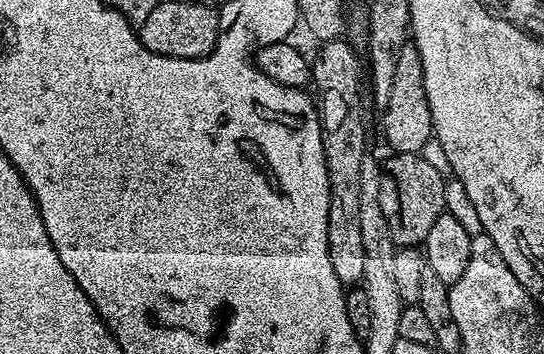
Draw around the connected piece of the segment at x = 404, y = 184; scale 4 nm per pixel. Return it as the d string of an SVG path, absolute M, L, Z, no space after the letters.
M398 153L390 156L385 171L391 174L395 182L395 199L399 202L398 219L392 222L391 236L396 248L419 247L429 237L429 229L433 229L433 221L445 214L446 187L448 180L429 161L425 161L422 153L413 155L400 155Z

